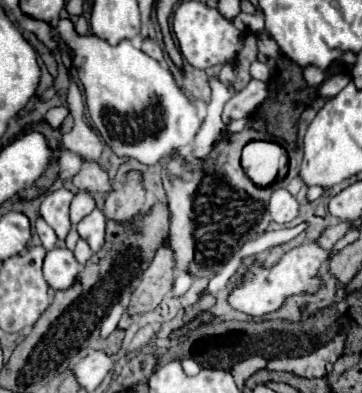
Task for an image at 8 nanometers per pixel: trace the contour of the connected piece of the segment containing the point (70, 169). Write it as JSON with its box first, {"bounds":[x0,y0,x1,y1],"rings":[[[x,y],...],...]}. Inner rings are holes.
{"bounds":[58,150,82,180],"rings":[[[64,150],[62,156],[60,156],[60,172],[58,172],[60,180],[70,180],[72,176],[76,176],[80,166],[82,166],[82,158],[74,152]]]}

